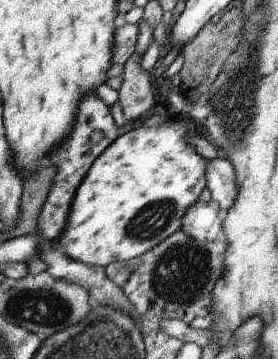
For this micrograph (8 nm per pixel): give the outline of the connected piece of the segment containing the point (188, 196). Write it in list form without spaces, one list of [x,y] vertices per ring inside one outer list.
[[[172,121],[171,124],[159,124],[159,126],[143,125],[139,128],[133,128],[127,134],[121,134],[89,168],[83,183],[79,186],[73,198],[71,212],[69,212],[69,218],[67,218],[67,226],[65,226],[65,230],[55,243],[57,247],[72,260],[77,260],[77,262],[88,266],[103,266],[106,268],[112,265],[113,262],[132,261],[133,258],[142,256],[177,233],[184,225],[184,218],[189,209],[197,204],[203,189],[207,187],[208,160],[197,151],[195,144],[193,144],[193,138],[197,138],[197,133],[188,128],[183,121]]]

